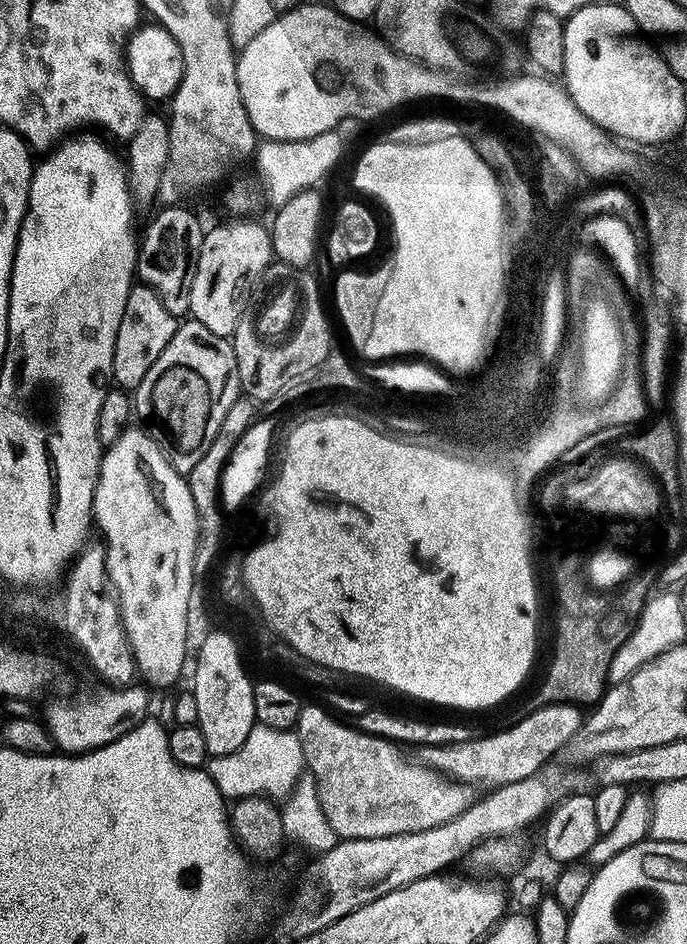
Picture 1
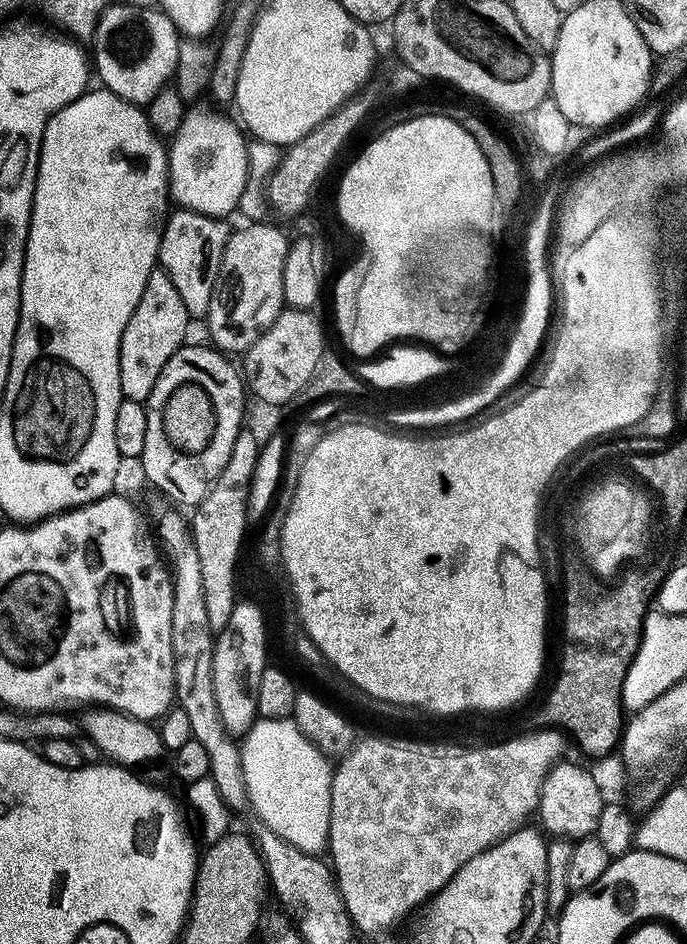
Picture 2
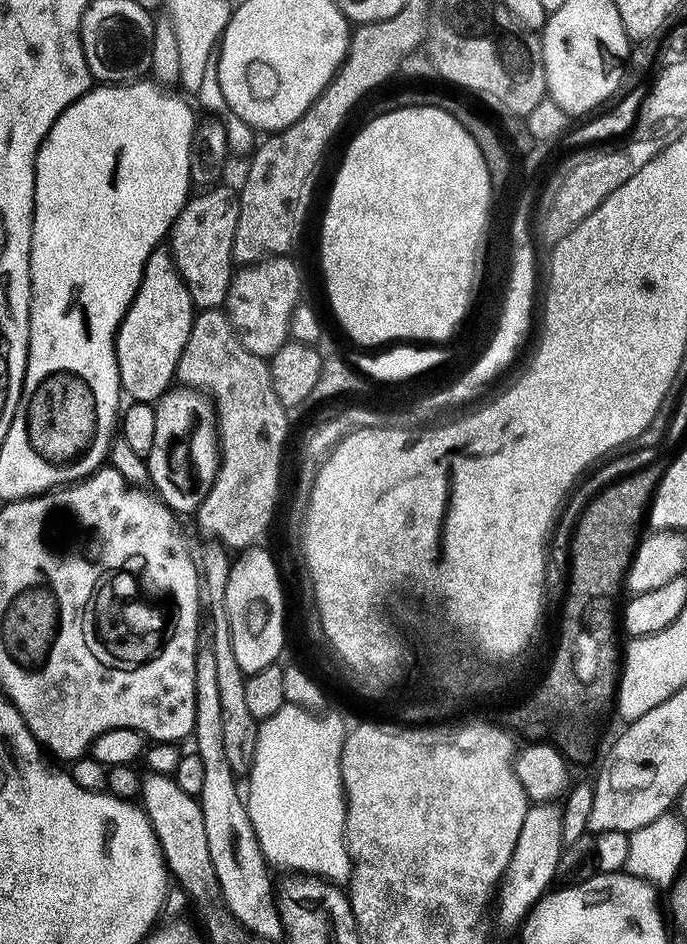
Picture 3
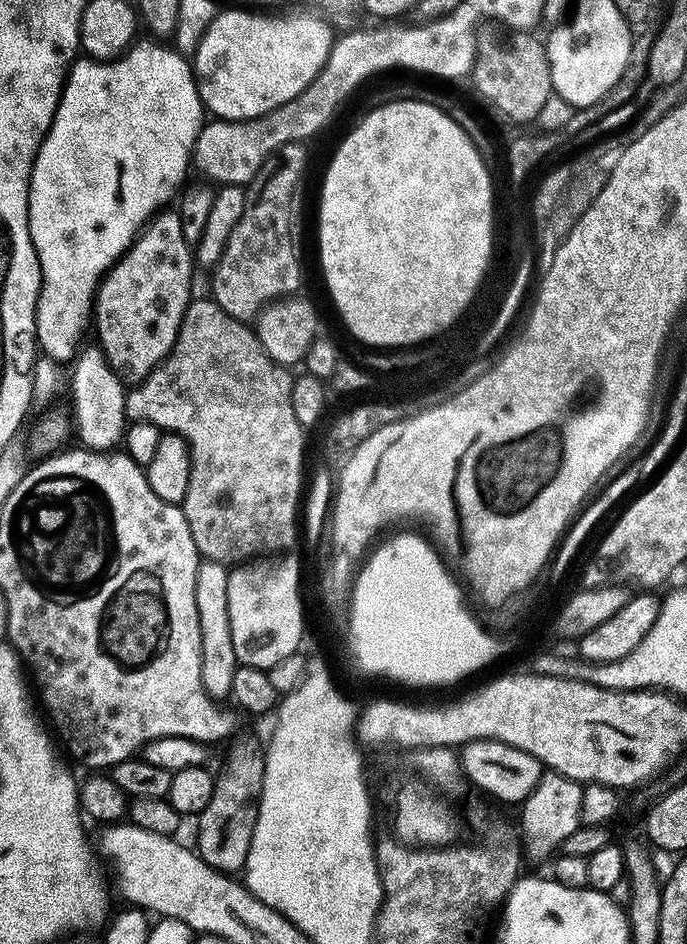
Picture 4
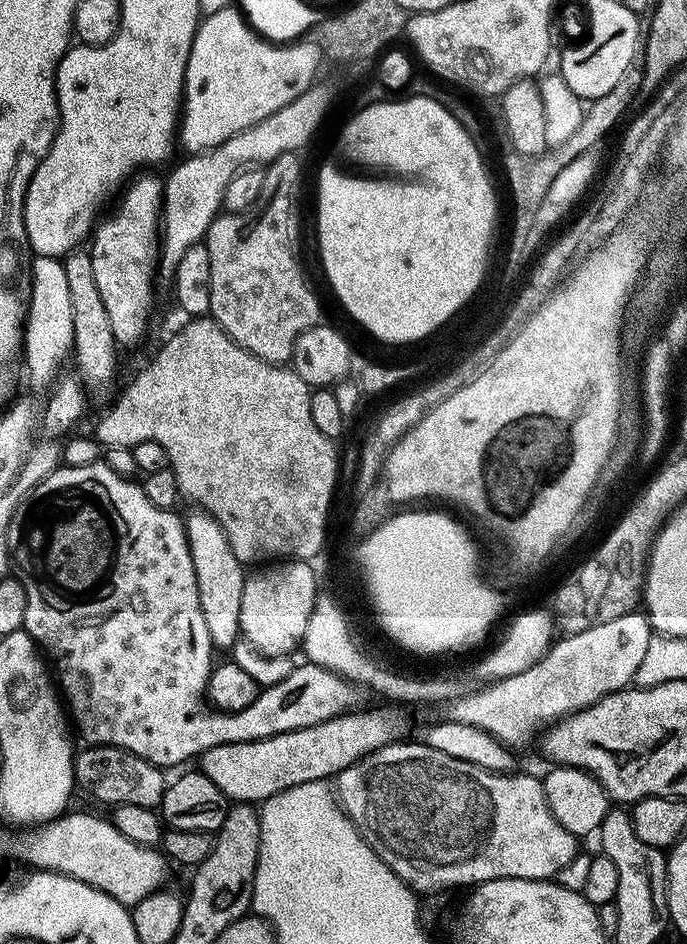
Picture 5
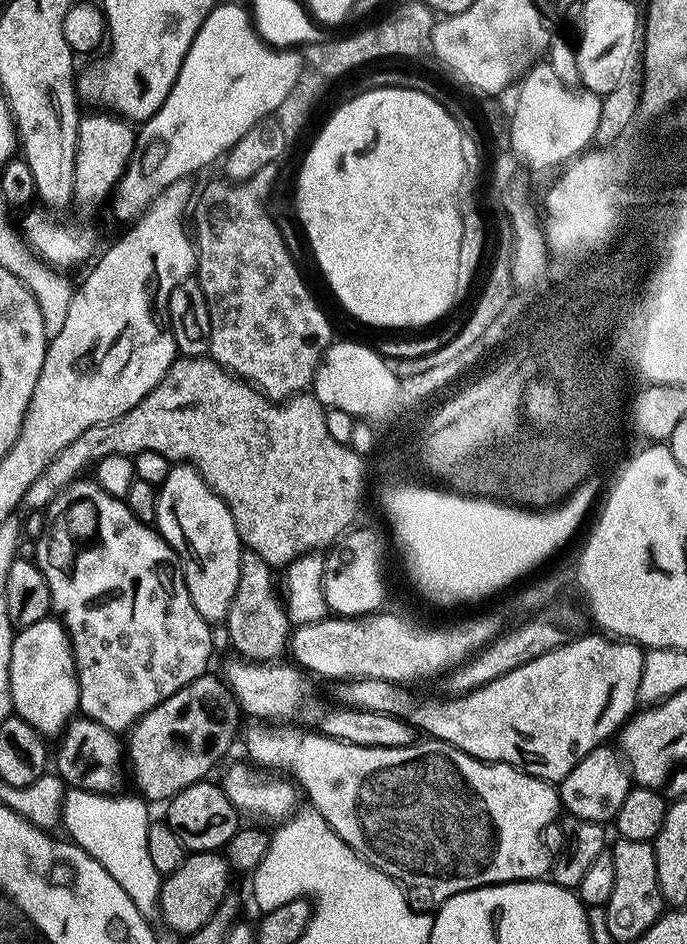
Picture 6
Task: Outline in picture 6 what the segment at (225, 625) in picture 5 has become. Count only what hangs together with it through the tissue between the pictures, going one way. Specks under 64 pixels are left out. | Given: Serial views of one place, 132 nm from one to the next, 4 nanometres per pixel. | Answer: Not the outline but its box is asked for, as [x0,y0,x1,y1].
[154,462,242,622]

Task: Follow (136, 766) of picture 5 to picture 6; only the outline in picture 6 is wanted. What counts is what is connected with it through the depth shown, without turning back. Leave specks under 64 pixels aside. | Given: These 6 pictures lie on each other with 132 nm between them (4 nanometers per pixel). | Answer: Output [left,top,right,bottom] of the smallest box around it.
[54,716,126,795]

